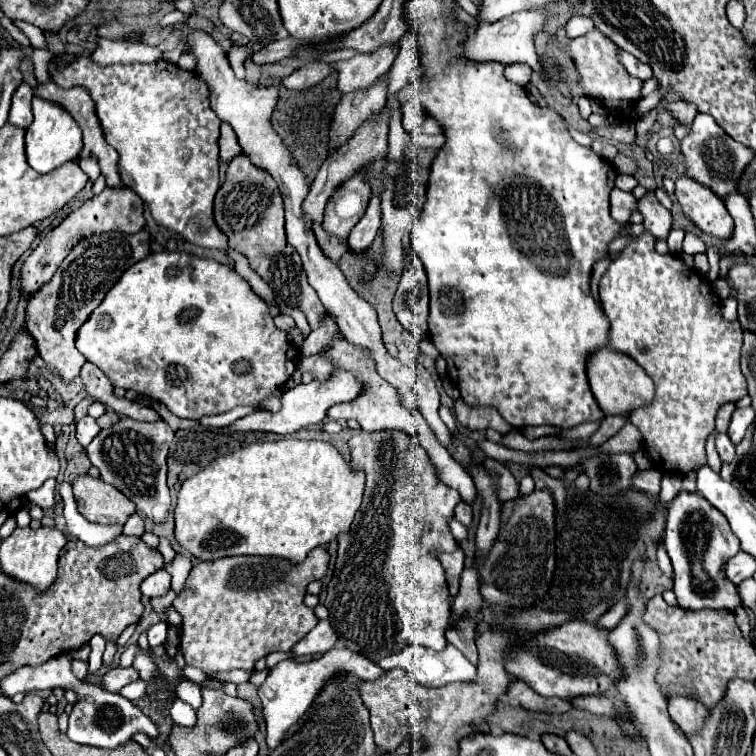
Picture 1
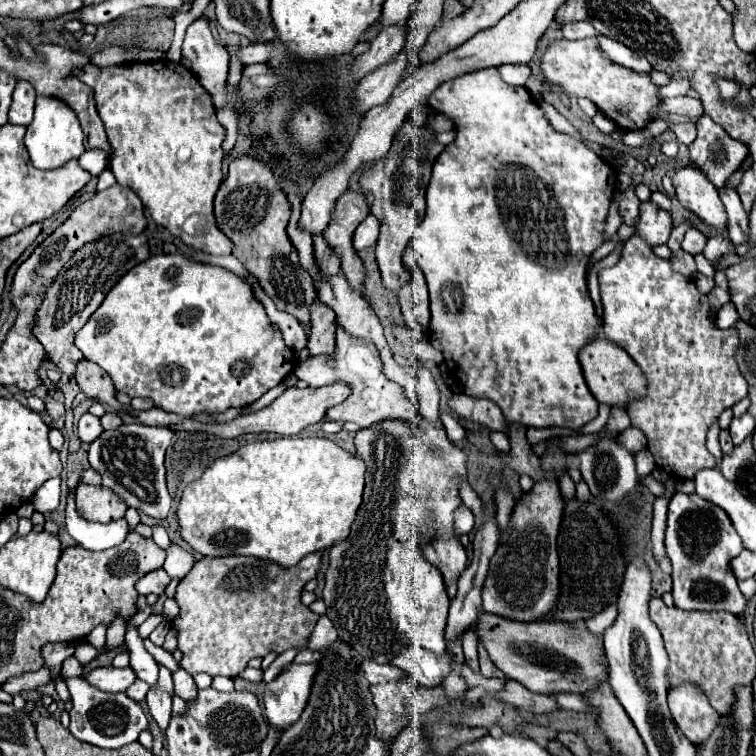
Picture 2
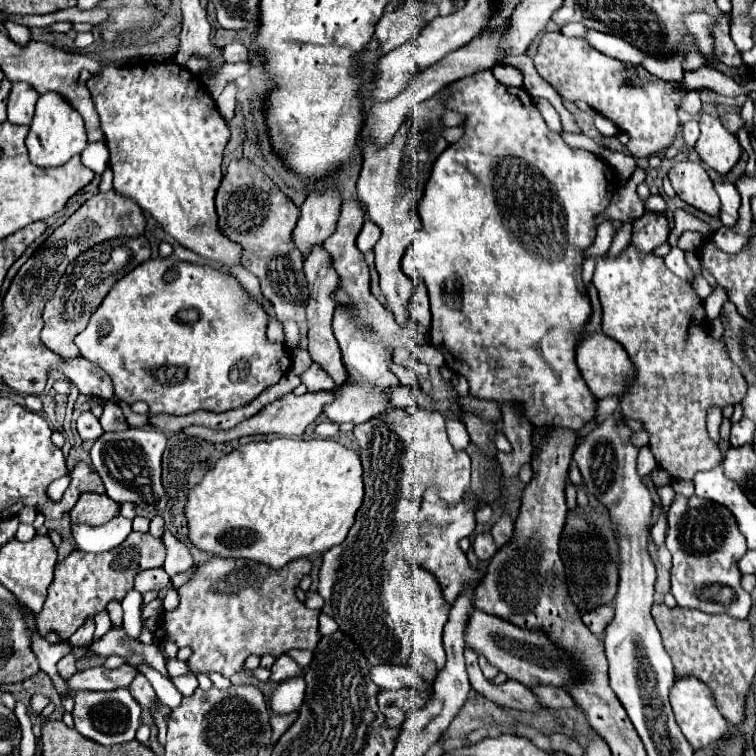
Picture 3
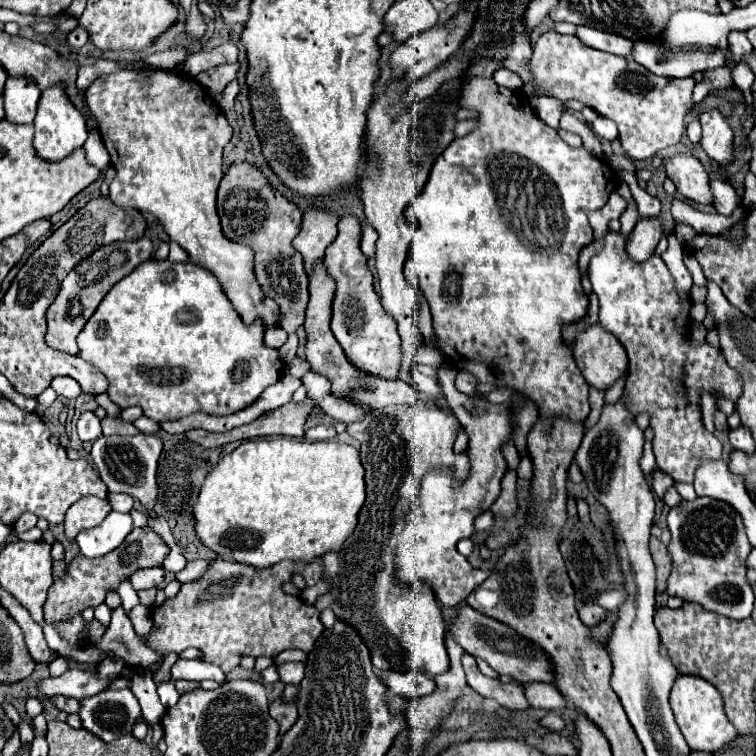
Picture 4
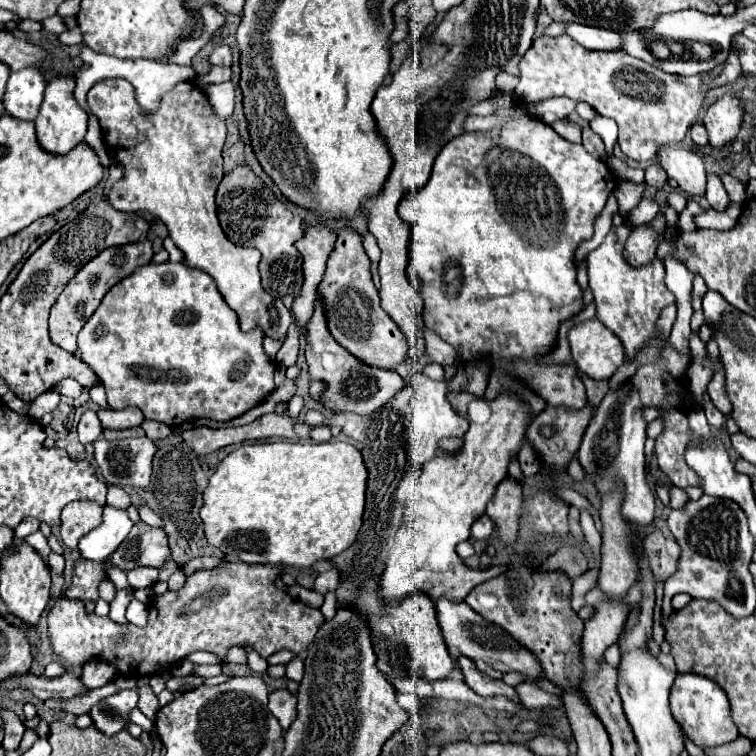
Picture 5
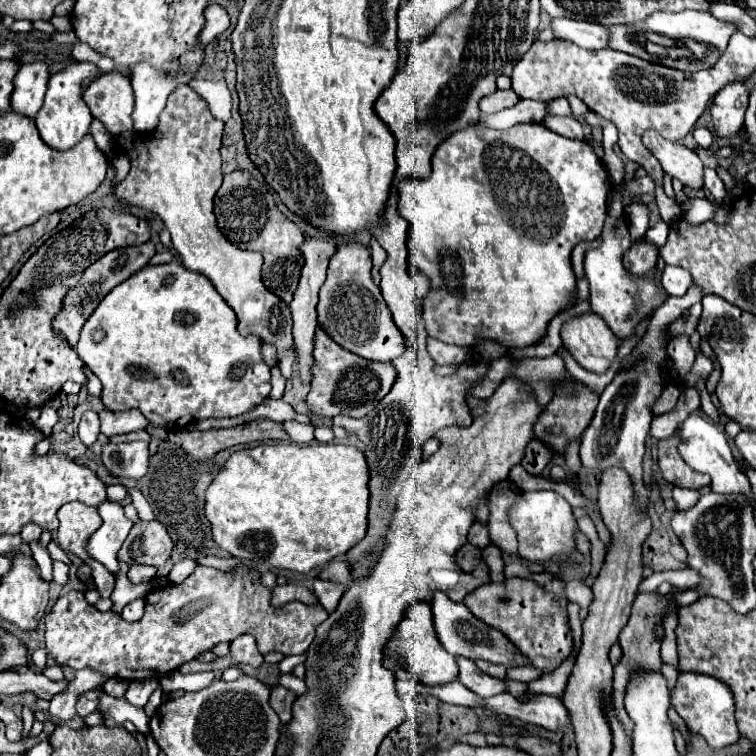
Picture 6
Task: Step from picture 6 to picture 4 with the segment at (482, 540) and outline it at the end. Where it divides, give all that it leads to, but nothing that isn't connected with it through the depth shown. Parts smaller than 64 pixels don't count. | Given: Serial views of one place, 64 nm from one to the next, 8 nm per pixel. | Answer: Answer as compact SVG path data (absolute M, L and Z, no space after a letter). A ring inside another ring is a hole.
M486 510L484 514L480 514L478 518L476 518L476 522L474 522L474 526L476 526L476 532L488 532L490 528L492 528L492 524L494 524L494 516Z

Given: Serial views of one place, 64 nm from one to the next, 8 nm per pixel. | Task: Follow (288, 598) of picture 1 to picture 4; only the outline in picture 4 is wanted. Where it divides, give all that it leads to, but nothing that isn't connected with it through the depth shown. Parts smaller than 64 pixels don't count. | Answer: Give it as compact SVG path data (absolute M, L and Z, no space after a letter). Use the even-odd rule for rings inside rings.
M216 558L210 568L194 582L182 584L178 594L174 598L166 598L160 606L152 608L152 630L142 642L152 648L158 656L168 656L172 652L180 654L186 648L198 648L202 652L204 662L212 662L220 666L224 672L230 672L234 666L238 666L240 656L276 656L282 650L296 648L310 652L314 646L314 640L324 630L320 622L320 612L314 606L308 606L300 598L288 596L282 590L282 582L290 580L294 572L294 562L280 562L274 568L254 568L240 562L226 562L222 558Z

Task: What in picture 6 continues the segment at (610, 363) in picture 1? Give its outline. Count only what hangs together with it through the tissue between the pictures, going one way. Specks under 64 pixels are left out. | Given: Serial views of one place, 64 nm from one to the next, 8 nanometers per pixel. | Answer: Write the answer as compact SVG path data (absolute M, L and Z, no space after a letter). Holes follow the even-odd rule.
M594 312L572 316L562 324L562 344L574 360L596 374L602 374L616 356L618 338Z

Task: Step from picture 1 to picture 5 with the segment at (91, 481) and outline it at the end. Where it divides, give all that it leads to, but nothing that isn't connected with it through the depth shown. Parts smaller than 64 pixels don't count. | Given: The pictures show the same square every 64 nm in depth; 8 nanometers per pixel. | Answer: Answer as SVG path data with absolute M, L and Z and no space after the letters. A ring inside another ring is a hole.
M80 500L80 502L66 504L62 510L62 516L60 516L60 520L62 520L60 538L62 538L64 548L78 550L80 536L84 536L90 530L94 530L96 526L100 526L100 518L102 518L102 506L96 502Z

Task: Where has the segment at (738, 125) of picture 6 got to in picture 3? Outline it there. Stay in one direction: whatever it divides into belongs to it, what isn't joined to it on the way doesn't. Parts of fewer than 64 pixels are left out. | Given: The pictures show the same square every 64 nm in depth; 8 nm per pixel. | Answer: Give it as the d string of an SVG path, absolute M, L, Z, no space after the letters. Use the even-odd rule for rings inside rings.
M702 116L696 152L718 174L726 174L738 162L742 148L736 136L730 134L718 118Z

